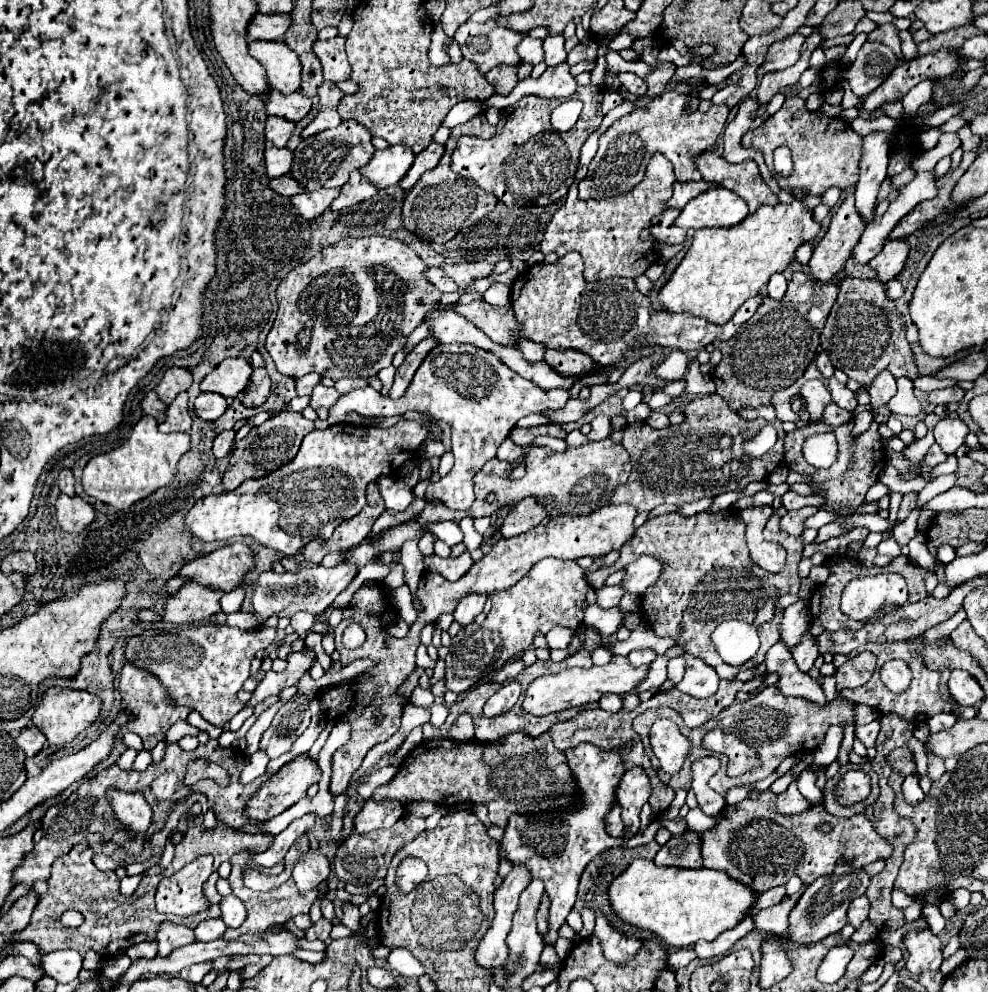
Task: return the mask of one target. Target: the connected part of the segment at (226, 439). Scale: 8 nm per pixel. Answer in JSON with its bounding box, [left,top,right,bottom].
[213,430,235,458]

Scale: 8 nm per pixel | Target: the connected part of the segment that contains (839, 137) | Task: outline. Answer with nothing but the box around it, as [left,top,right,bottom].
[743,96,863,196]

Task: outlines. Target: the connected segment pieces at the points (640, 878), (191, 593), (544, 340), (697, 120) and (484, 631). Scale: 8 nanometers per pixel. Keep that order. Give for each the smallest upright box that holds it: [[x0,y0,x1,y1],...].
[[609,860,755,948],[161,584,223,624],[511,252,763,366],[579,90,729,200],[445,558,595,694]]

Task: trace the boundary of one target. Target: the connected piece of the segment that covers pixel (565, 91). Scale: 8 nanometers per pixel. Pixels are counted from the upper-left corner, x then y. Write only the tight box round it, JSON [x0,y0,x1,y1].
[473,64,577,108]

